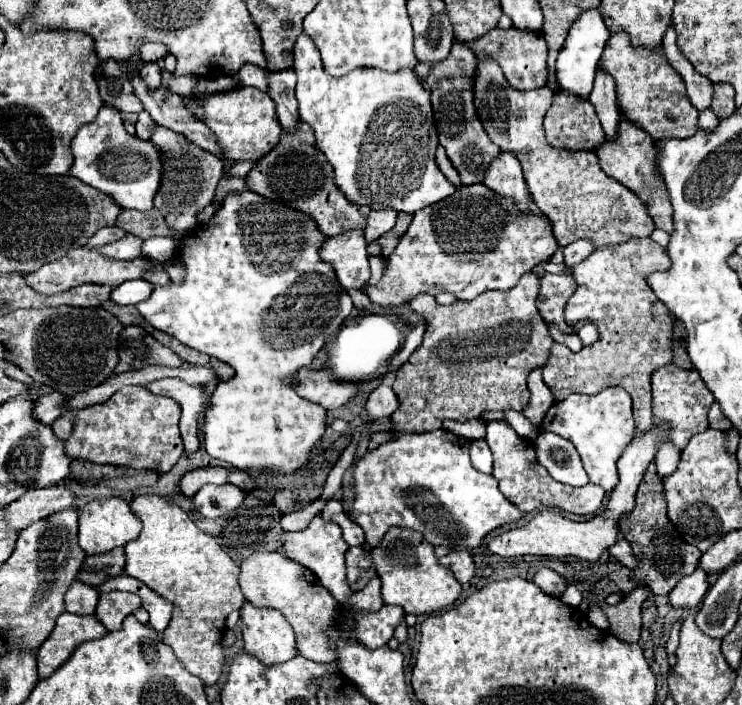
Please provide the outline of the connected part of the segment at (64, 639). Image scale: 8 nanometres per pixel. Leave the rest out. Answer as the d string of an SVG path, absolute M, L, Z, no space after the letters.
M62 613L56 621L52 635L44 641L44 645L36 651L38 661L38 677L50 677L64 661L74 653L78 645L84 641L100 639L106 635L106 627L98 623L94 615L72 615Z

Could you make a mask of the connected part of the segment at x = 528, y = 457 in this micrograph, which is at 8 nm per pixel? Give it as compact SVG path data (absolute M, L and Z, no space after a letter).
M490 421L486 425L486 441L494 455L492 475L498 479L500 491L508 495L516 503L516 507L520 507L520 511L528 513L542 505L542 507L558 507L562 511L576 513L576 515L592 515L602 505L602 499L604 499L602 487L588 483L588 487L574 489L554 481L542 465L538 465L538 471L536 471L536 455L532 453L532 447L534 447L532 441L518 437L518 433L506 421Z

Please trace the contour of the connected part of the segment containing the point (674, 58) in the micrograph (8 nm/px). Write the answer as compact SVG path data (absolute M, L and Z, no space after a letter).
M668 27L666 35L664 35L664 53L668 63L672 63L672 67L678 71L678 75L684 79L686 89L688 89L688 97L692 101L692 105L698 111L704 111L710 107L712 103L712 95L714 95L714 87L712 83L694 71L692 63L688 63L688 59L680 53L678 45L676 45L676 33L674 27Z

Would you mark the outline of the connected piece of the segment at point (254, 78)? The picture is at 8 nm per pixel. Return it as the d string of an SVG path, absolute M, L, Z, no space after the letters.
M244 65L236 75L232 75L234 81L238 81L244 87L256 87L260 91L268 91L268 77L266 71L256 65Z

